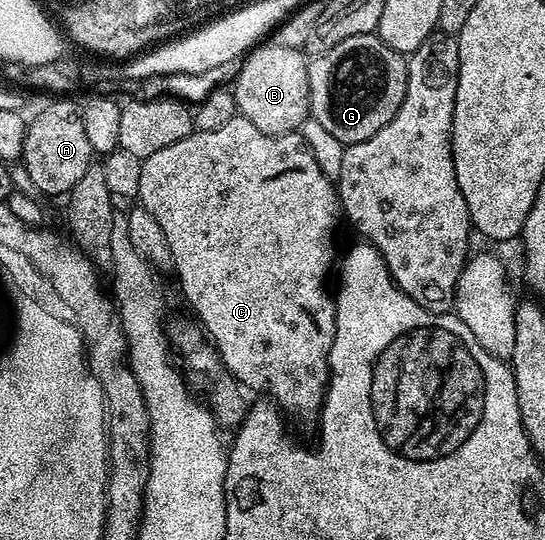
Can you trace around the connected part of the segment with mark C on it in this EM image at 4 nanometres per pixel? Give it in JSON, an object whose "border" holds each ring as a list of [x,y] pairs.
{"border":[[[236,114],[218,130],[192,131],[190,136],[181,138],[181,142],[173,142],[173,146],[165,146],[165,150],[157,150],[157,154],[149,154],[149,158],[142,160],[137,200],[164,231],[172,254],[173,271],[179,275],[179,288],[183,291],[184,298],[191,303],[192,310],[199,315],[198,323],[223,360],[224,367],[244,389],[252,388],[259,392],[255,394],[270,398],[284,413],[314,417],[323,405],[327,390],[327,363],[335,337],[335,302],[329,288],[327,292],[327,275],[330,272],[332,275],[333,265],[337,260],[335,231],[339,228],[339,220],[341,221],[341,205],[332,177],[326,176],[319,169],[319,159],[313,154],[307,139],[299,132],[270,136],[257,130],[257,126],[253,126],[253,122],[249,122],[244,116]]]}

